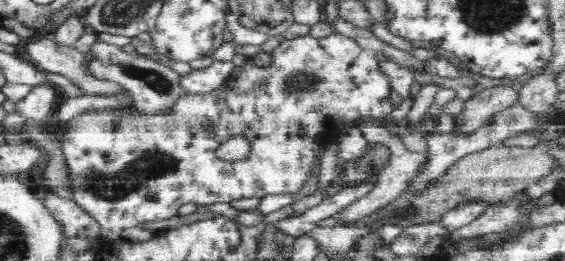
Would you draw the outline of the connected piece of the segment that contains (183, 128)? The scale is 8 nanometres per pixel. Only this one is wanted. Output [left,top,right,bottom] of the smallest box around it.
[59,32,393,240]

